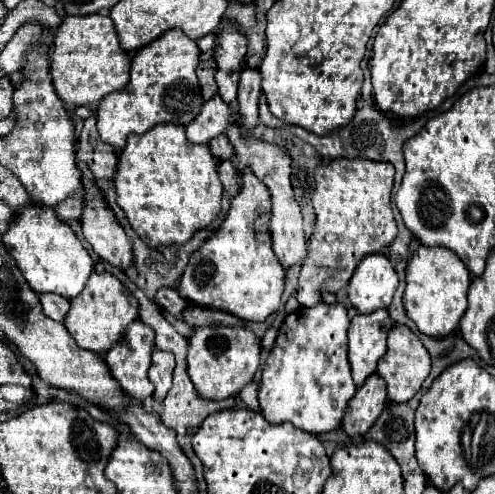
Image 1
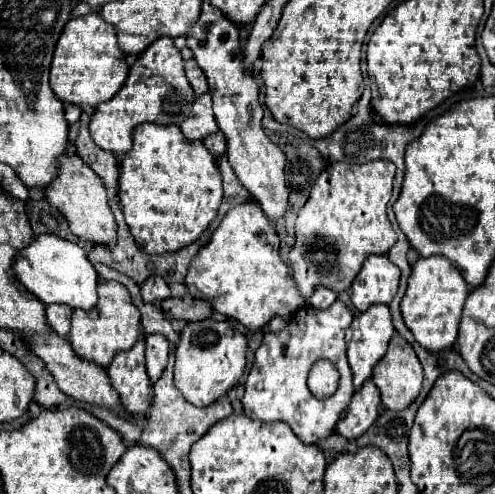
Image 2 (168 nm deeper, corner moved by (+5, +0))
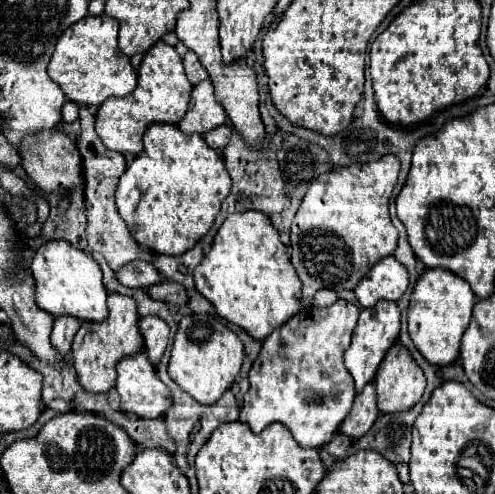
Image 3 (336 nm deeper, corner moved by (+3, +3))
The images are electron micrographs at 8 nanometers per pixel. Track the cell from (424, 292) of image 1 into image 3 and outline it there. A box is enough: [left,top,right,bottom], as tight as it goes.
[407,270,477,366]

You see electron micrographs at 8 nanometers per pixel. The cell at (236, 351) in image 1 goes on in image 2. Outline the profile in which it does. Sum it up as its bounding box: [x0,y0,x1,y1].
[175,321,247,407]

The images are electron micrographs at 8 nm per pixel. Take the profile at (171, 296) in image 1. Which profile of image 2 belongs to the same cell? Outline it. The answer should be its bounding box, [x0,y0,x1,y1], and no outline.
[141,277,171,303]

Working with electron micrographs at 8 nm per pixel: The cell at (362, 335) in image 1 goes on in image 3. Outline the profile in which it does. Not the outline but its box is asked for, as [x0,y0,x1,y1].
[345,302,399,390]

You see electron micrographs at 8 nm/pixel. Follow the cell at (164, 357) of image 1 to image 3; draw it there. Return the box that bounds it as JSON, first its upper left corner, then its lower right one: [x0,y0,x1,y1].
[139,316,169,364]

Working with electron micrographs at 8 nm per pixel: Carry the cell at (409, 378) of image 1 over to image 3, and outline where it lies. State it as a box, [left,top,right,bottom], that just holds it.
[375,342,425,412]

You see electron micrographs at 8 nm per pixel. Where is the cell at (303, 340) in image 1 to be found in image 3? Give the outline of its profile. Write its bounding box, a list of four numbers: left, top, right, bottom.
[239,298,359,448]

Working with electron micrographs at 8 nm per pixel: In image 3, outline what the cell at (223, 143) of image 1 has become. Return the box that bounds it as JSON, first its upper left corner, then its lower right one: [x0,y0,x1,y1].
[203,124,231,150]

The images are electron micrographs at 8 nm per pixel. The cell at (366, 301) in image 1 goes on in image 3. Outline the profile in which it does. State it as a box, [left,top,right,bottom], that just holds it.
[355,256,409,308]

